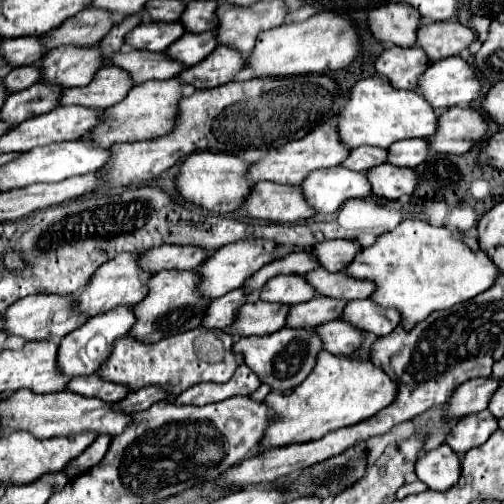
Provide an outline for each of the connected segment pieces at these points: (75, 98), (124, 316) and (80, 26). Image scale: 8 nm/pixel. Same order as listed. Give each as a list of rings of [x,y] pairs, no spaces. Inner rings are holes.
[[[105,65],[95,73],[93,81],[85,87],[65,89],[59,97],[59,105],[83,105],[95,109],[107,109],[119,103],[131,89],[131,79],[127,79],[123,69]]]
[[[125,305],[119,309],[111,309],[111,313],[101,313],[99,317],[91,317],[85,325],[73,329],[73,333],[67,333],[61,339],[59,353],[57,353],[59,371],[69,377],[81,377],[81,375],[95,373],[107,361],[107,355],[111,355],[113,341],[127,335],[133,323],[135,323],[135,315],[131,313],[131,307],[125,307]]]
[[[83,9],[63,21],[57,29],[51,29],[49,33],[41,35],[41,41],[47,49],[61,45],[93,47],[107,35],[111,27],[111,15],[103,13],[103,9]]]

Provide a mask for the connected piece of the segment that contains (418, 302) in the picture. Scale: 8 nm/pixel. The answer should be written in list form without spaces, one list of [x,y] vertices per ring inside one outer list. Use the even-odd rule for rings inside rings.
[[[405,219],[393,231],[383,233],[373,245],[363,247],[343,271],[355,279],[375,281],[375,291],[369,299],[381,307],[395,307],[401,315],[399,325],[403,329],[415,327],[437,309],[449,309],[483,293],[483,289],[489,289],[495,283],[495,275],[499,275],[499,269],[495,269],[493,261],[479,249],[479,241],[473,235],[467,237],[465,233],[449,231],[447,227],[433,227],[421,219]]]

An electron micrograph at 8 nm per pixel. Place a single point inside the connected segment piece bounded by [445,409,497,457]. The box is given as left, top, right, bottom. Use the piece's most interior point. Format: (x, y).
(471, 431)

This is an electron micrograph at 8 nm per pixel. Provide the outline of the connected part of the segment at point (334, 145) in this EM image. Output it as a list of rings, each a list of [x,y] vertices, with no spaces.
[[[321,125],[297,141],[289,141],[281,147],[269,149],[265,153],[265,157],[255,161],[247,169],[247,179],[253,183],[271,181],[271,183],[281,183],[281,185],[299,185],[303,181],[303,177],[307,177],[307,173],[311,173],[315,169],[341,165],[343,159],[347,159],[347,153],[349,153],[349,149],[341,145],[341,141],[337,137],[337,129],[333,125]]]

